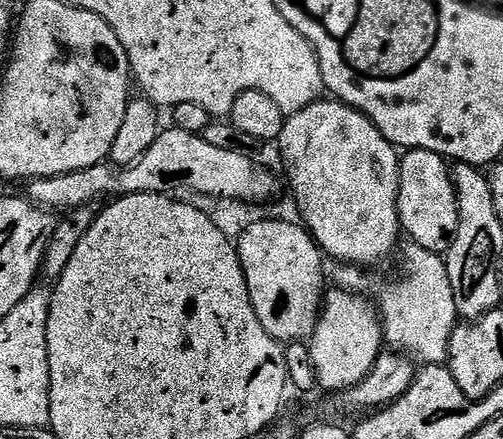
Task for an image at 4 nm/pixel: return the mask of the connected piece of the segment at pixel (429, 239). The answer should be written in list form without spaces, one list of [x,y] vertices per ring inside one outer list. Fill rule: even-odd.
[[[423,148],[409,149],[398,165],[398,222],[401,231],[405,235],[407,232],[410,240],[420,247],[441,249],[458,229],[458,196],[454,193],[451,169],[446,167],[448,164],[443,157]]]

